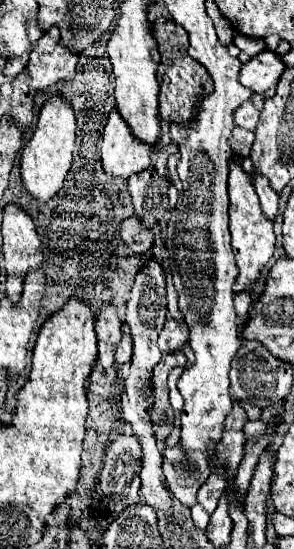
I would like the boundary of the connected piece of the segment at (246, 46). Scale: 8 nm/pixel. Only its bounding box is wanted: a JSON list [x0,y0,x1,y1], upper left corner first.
[234,34,264,56]

